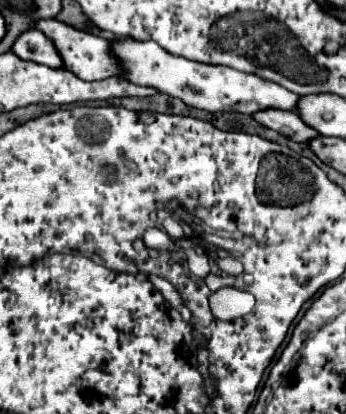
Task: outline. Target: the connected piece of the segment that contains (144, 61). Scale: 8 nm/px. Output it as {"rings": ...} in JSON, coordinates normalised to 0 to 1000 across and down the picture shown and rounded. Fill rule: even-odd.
{"rings":[[[347,97],[324,106],[329,130],[347,140],[358,159],[358,184],[382,193],[387,203],[439,208],[486,232],[520,237],[543,256],[607,266],[607,271],[694,271],[694,275],[734,275],[751,266],[798,261],[798,266],[838,266],[855,271],[855,251],[867,232],[850,222],[832,222],[798,198],[763,193],[740,179],[694,174],[659,159],[618,159],[618,155],[578,155],[578,150],[543,150],[520,135],[503,135],[462,116],[451,101],[399,101],[399,97]]]}

